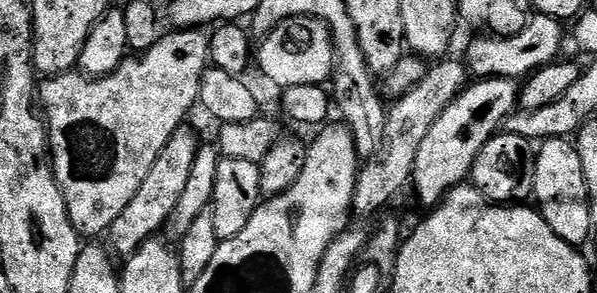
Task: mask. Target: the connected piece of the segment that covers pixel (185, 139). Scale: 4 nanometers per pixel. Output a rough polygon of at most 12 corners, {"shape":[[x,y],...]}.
{"shape":[[175,131],[108,230],[128,259],[165,226],[200,140]]}

